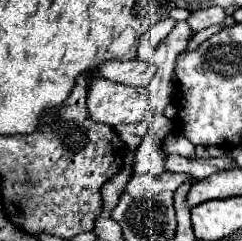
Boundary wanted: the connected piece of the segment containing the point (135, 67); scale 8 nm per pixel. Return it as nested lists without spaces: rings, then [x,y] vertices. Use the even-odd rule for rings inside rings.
[[[139,59],[107,61],[105,65],[101,65],[101,69],[97,69],[97,73],[105,79],[135,87],[147,87],[156,71],[155,65],[147,61],[139,61]]]

